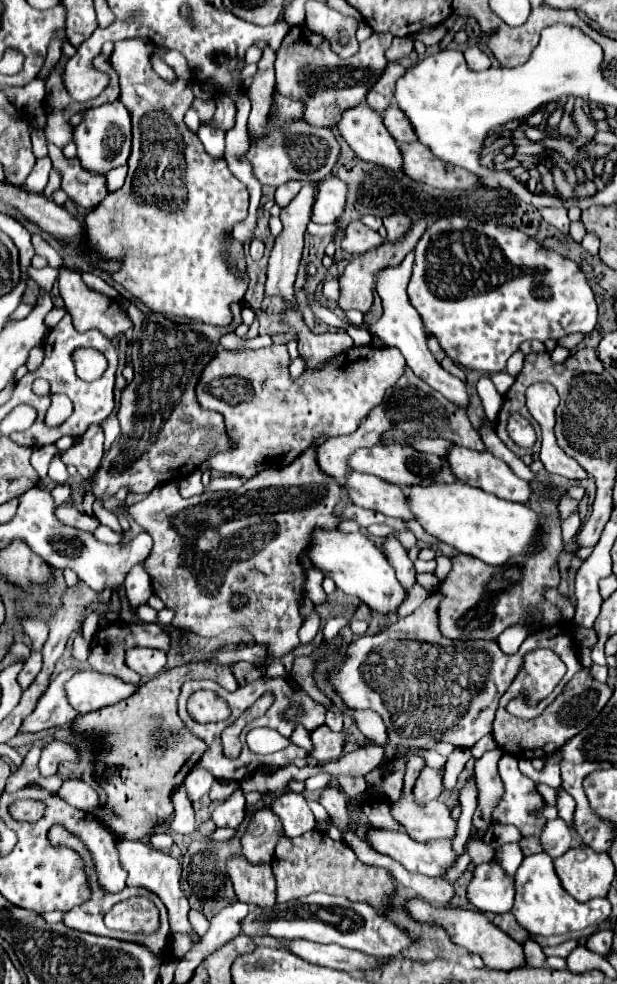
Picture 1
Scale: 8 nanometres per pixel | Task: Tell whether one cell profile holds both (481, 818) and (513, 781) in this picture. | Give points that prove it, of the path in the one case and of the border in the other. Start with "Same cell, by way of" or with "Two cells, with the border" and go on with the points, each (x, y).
Two cells, with the border (493, 823), (491, 819), (493, 811), (496, 810), (505, 792), (504, 783), (501, 781), (497, 767), (502, 752)

